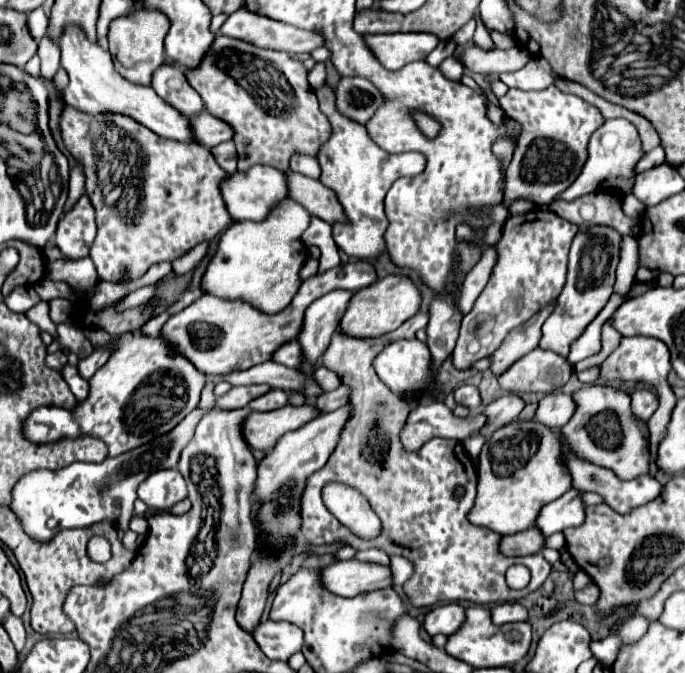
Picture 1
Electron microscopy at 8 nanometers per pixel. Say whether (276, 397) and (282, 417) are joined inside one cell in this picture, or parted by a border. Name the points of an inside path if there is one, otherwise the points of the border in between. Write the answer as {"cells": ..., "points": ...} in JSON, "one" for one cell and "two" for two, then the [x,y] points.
{"cells":"two","points":[[254,411],[270,412],[271,410],[277,410],[277,408],[282,408],[283,406],[286,406],[289,403]]}

